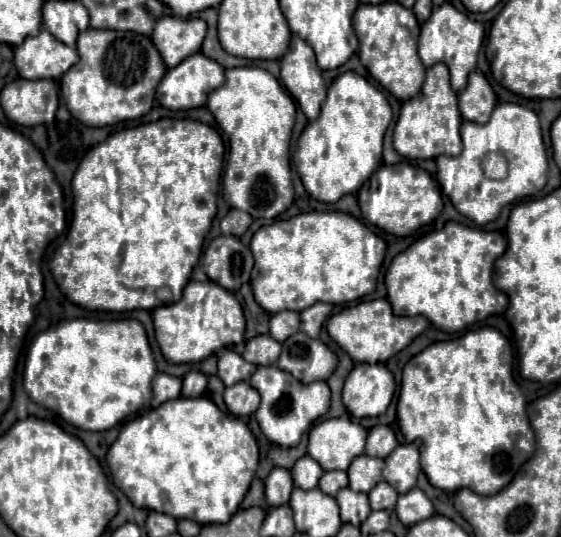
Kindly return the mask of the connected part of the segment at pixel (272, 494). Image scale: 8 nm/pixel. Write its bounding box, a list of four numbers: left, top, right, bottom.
[266,468,292,506]

